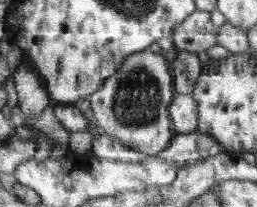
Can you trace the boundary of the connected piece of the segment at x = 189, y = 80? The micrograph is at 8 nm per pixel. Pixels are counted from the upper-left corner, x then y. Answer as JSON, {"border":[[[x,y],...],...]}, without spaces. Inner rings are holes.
{"border":[[[180,49],[174,61],[173,72],[176,93],[193,94],[196,84],[198,84],[198,78],[204,74],[204,67],[202,67],[202,60],[198,58],[197,53]]]}

